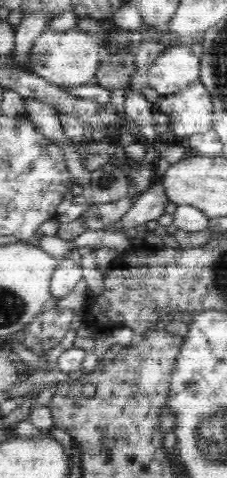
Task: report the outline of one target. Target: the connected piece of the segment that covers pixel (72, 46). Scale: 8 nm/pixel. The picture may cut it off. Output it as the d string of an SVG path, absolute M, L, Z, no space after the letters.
M46 27L37 36L24 68L63 89L75 88L83 86L83 84L89 85L91 78L96 76L101 60L101 47L98 45L95 35L87 35L85 31L81 31L77 27L60 33Z

